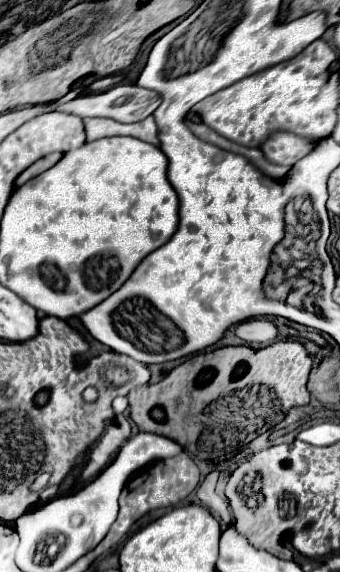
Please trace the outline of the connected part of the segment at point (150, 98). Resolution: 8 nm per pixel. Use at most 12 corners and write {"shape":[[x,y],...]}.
{"shape":[[117,85],[57,107],[79,117],[137,123],[161,105],[155,91]]}

